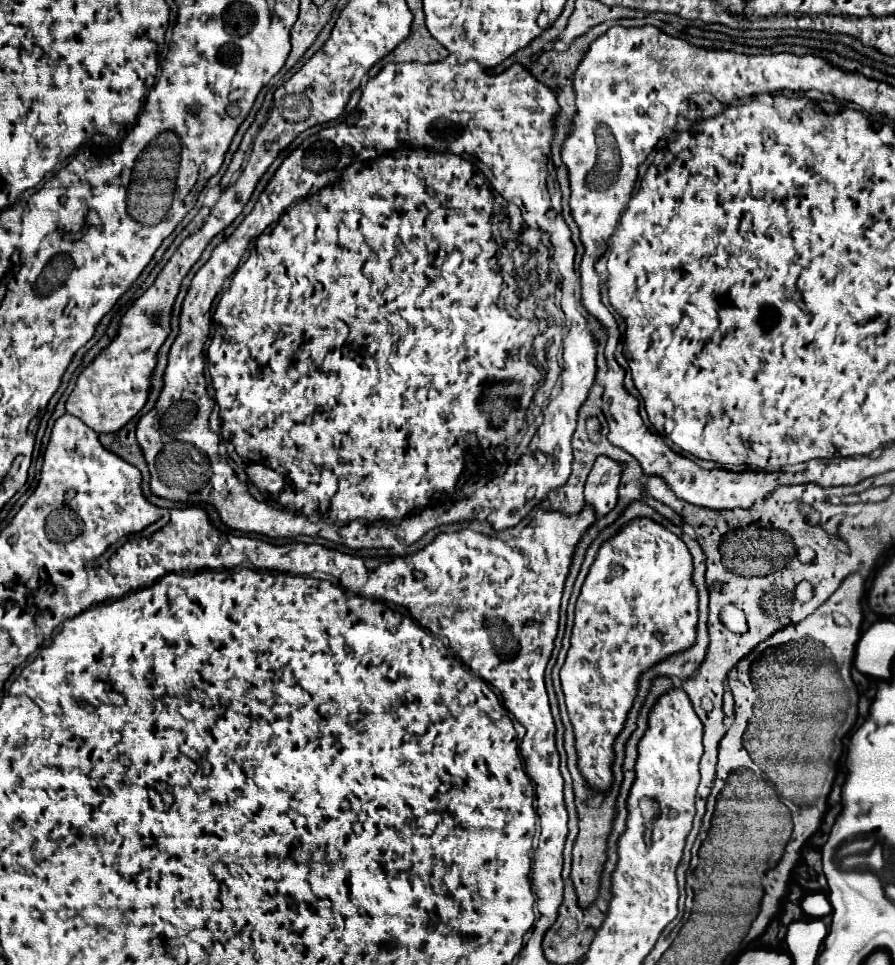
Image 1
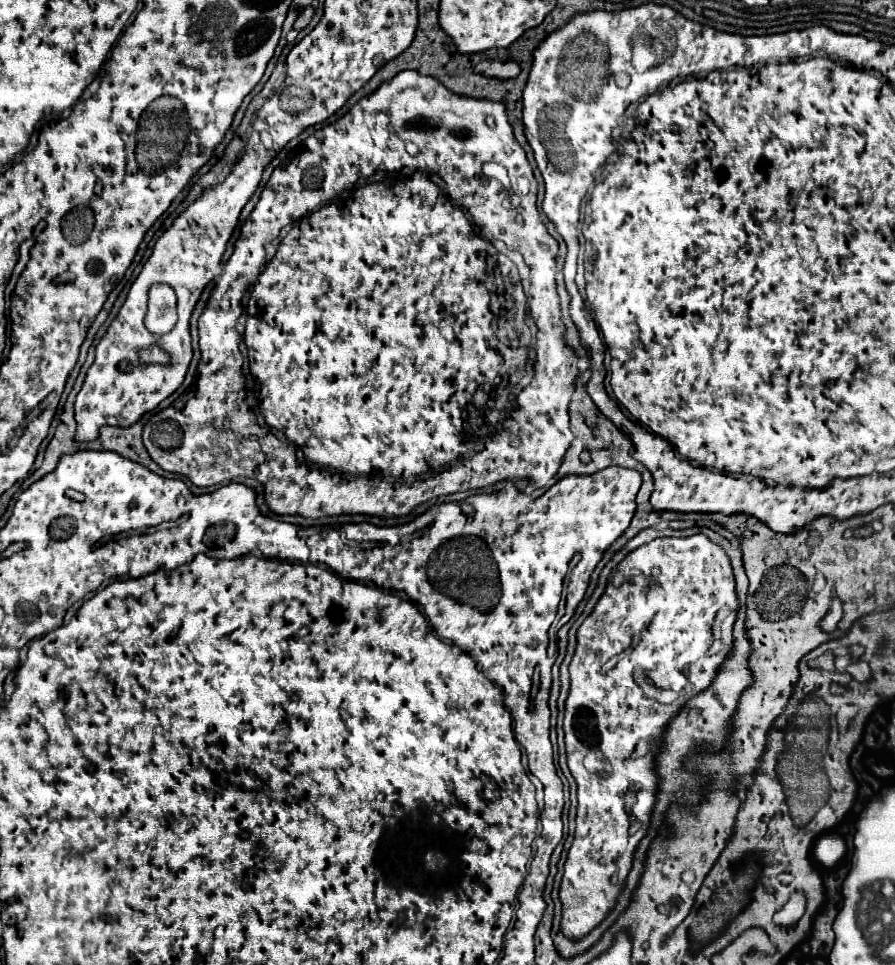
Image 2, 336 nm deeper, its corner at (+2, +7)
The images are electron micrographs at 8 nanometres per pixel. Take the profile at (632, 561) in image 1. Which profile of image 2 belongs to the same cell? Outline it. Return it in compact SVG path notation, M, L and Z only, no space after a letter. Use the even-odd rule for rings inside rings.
M694 534L694 536L688 536L688 538L656 538L656 540L652 540L652 542L648 542L648 544L644 544L644 546L640 546L640 548L636 548L636 550L632 550L632 552L630 552L630 554L628 554L628 556L626 556L626 558L624 558L624 560L622 560L622 562L620 562L620 564L618 564L618 566L616 566L616 568L614 568L614 570L612 570L612 574L610 574L610 578L608 578L608 586L606 586L606 590L604 590L604 594L602 594L602 598L600 598L600 600L598 600L598 604L596 604L596 606L594 606L594 610L592 610L592 614L590 614L590 616L588 616L588 618L586 618L586 620L584 620L584 622L582 622L582 626L580 626L580 628L578 628L578 632L576 632L576 638L578 638L578 644L576 644L576 652L574 652L574 658L572 658L572 662L570 662L570 668L568 668L568 670L570 670L570 694L568 694L568 698L566 698L566 712L564 712L564 734L566 734L566 754L568 754L568 768L570 768L570 772L572 772L572 776L574 776L574 780L576 780L576 784L578 784L578 816L576 816L576 836L574 836L574 842L572 842L572 848L570 848L570 852L568 852L568 860L566 860L566 864L564 864L564 876L562 876L562 884L560 884L560 900L562 900L562 904L564 904L564 910L562 910L562 932L564 932L564 934L566 934L566 936L568 936L568 938L572 938L572 940L578 940L578 938L582 938L582 936L584 936L584 934L588 934L588 932L590 932L590 930L592 930L592 928L596 928L596 926L598 926L598 924L600 924L600 922L602 922L602 920L604 920L604 916L606 916L606 914L608 914L608 910L610 910L610 908L612 908L612 906L614 906L614 904L616 904L616 898L618 898L618 894L620 894L620 890L622 890L622 886L624 886L624 880L626 880L626 876L628 876L628 870L630 870L630 866L632 866L632 854L634 854L634 850L636 850L636 846L638 846L638 842L640 842L640 840L642 840L642 836L644 836L644 834L646 834L646 830L648 830L648 820L650 820L650 814L652 814L652 808L654 808L654 792L656 792L656 784L658 784L658 780L656 780L656 774L654 774L654 756L656 756L656 752L658 752L658 746L660 746L660 734L662 734L662 730L664 730L664 726L666 726L666 724L668 724L668 720L670 720L670 718L672 718L672 716L674 716L674 714L676 714L676 712L678 712L678 710L680 710L680 708L678 708L678 706L666 706L666 704L660 704L660 702L658 702L658 700L654 700L654 698L648 698L648 696L646 696L646 694L644 694L644 692L642 692L642 686L640 686L640 684L638 684L638 682L636 682L636 668L644 668L644 670L650 670L650 672L648 672L648 676L650 676L650 682L652 682L652 684L658 684L658 686L664 686L664 688L668 688L668 690L672 690L672 692L676 692L676 694L678 694L678 702L680 702L680 706L682 706L682 702L686 702L686 700L688 700L688 698L690 698L690 696L694 696L694 694L698 694L698 692L700 692L700 690L704 690L704 688L706 688L706 686L708 686L708 684L710 684L710 682L712 682L712 678L714 678L714 674L716 674L716 668L718 668L718 666L720 666L720 662L722 662L722 658L724 658L724 656L726 656L726 654L724 654L724 652L716 652L716 654L706 654L706 652L708 652L708 648L710 648L710 644L712 644L712 632L710 632L710 624L712 624L712 622L714 622L714 618L716 618L716 616L720 616L720 624L722 624L722 630L724 630L724 632L722 632L722 634L726 634L726 628L730 628L730 630L732 630L732 624L734 624L734 618L736 618L736 608L738 608L738 604L736 604L736 583L735 583L735 578L734 578L734 574L732 574L732 568L730 568L730 560L728 560L728 556L726 556L726 554L724 554L724 550L722 550L722 548L720 548L720 546L716 546L716 544L714 544L714 542L710 542L710 540L708 540L708 538L706 538L706 536L704 536L704 534ZM646 588L650 588L650 592L652 592L652 594L646 594ZM642 598L644 598L644 602L640 602L640 600L642 600ZM628 620L634 620L634 622L636 622L636 624L628 624ZM646 620L650 620L650 622L648 622L648 626L646 626L646 628L642 628L642 630L640 630L640 629L639 629L639 626L645 626L645 622L646 622ZM620 624L622 624L622 634L620 634ZM624 624L628 624L628 626L624 626ZM634 627L636 627L636 628L634 628ZM628 628L630 628L630 636L634 636L634 632L637 632L637 631L639 631L639 630L640 630L640 642L638 642L638 644L636 644L636 646L638 646L638 648L640 648L640 656L638 656L638 652L628 652L628 650L626 650L626 652L622 652L622 650L624 650L624 648L628 648L628 646L630 646L630 644L628 644L628 634L626 634L626 632L628 632ZM620 636L622 636L622 638L620 638ZM620 652L622 652L622 656L620 656L620 658L622 658L622 660L620 660L620 662L618 662L618 660L616 660L616 664L612 664L612 662L610 662L610 666L608 666L608 664L606 664L606 662L608 662L608 660L610 660L610 658L612 658L612 657L614 657L614 656L616 656L616 655L619 655L619 654L620 654ZM604 664L606 664L606 666L604 666ZM602 666L604 666L604 668L602 668ZM648 666L654 666L654 670L652 670L652 668L648 668ZM600 668L602 668L602 672L600 672ZM596 692L598 692L598 696L596 696ZM590 752L594 752L594 754L596 754L596 756L598 756L598 770L588 770L588 768L586 768L586 766L584 766L584 758L586 758L586 756L588 756L588 754L590 754ZM624 794L626 794L626 796L628 796L628 798L626 798L626 804L624 804L624 800L622 800L622 796L624 796Z

